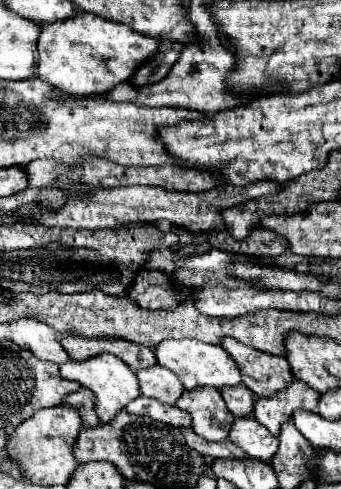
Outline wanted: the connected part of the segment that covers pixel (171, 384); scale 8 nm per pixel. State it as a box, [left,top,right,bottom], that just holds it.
[137,364,185,406]

